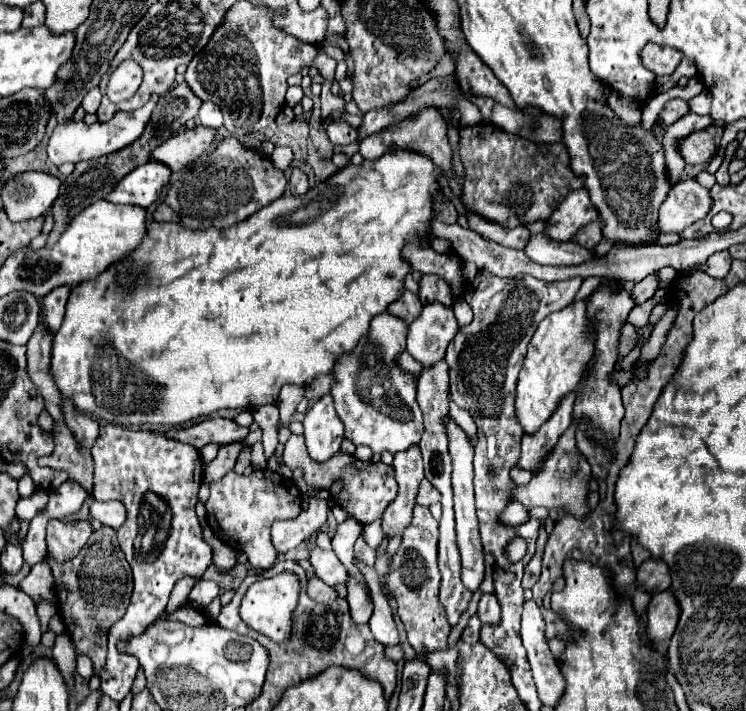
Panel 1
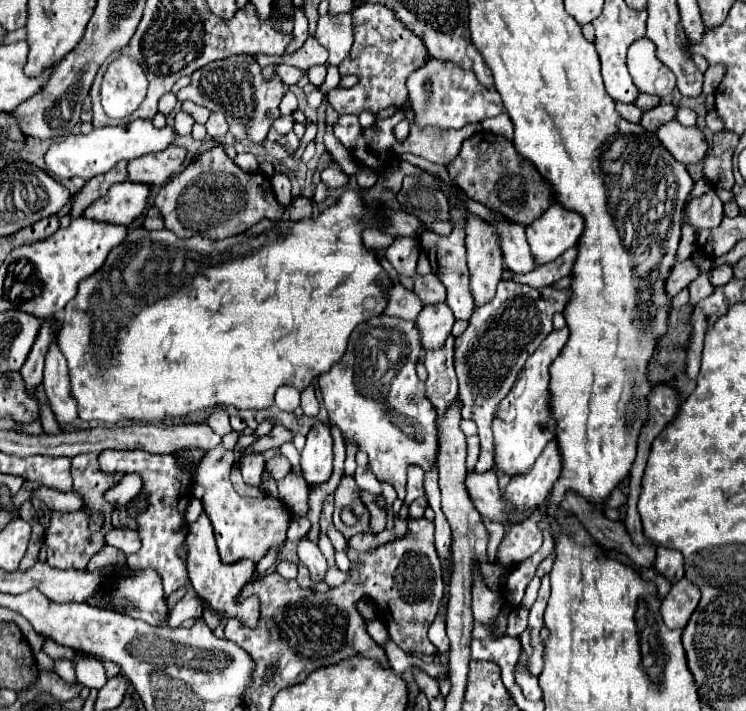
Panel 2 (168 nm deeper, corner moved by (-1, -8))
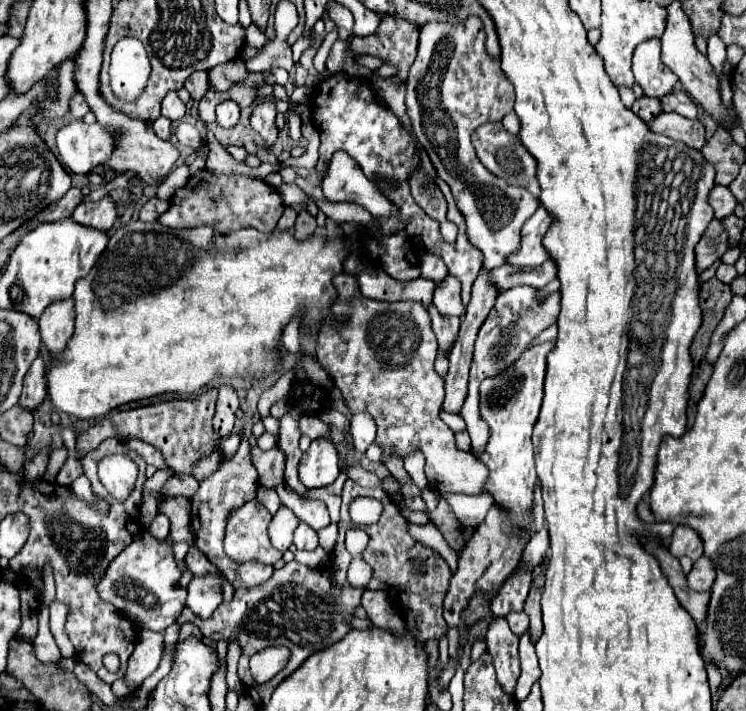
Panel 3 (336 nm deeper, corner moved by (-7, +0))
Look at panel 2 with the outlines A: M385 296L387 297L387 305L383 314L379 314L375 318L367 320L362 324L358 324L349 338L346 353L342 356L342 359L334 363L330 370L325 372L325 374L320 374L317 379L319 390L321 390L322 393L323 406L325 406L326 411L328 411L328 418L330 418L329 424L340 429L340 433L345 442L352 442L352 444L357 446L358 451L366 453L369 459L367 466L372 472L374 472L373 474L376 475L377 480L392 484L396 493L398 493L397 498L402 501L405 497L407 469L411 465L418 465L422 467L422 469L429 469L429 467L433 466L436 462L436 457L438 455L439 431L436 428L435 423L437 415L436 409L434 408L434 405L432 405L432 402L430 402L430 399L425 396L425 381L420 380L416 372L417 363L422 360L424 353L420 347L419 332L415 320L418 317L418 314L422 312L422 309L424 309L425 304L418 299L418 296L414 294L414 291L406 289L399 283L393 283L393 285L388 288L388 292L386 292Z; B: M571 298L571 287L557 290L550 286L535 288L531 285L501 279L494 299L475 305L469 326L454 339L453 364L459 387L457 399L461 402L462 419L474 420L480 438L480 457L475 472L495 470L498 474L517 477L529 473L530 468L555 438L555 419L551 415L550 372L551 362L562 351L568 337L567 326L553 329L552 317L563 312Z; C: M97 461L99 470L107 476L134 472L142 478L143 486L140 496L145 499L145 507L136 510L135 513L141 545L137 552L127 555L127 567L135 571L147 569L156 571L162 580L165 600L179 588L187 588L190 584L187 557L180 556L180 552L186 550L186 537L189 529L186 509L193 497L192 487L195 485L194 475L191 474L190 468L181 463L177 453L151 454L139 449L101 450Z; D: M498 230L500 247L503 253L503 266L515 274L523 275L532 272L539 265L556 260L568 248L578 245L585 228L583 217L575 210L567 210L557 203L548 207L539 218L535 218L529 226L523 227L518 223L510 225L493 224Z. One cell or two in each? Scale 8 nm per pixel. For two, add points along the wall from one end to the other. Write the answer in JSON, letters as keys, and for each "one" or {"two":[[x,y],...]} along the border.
{"A":{"two":[[383,314],[387,313],[395,317],[414,321]]},"B":{"two":[[553,329],[525,360],[509,392],[498,403],[492,416],[490,425],[495,469]]},"C":"one","D":{"two":[[525,227],[525,238],[530,254],[538,265]]}}

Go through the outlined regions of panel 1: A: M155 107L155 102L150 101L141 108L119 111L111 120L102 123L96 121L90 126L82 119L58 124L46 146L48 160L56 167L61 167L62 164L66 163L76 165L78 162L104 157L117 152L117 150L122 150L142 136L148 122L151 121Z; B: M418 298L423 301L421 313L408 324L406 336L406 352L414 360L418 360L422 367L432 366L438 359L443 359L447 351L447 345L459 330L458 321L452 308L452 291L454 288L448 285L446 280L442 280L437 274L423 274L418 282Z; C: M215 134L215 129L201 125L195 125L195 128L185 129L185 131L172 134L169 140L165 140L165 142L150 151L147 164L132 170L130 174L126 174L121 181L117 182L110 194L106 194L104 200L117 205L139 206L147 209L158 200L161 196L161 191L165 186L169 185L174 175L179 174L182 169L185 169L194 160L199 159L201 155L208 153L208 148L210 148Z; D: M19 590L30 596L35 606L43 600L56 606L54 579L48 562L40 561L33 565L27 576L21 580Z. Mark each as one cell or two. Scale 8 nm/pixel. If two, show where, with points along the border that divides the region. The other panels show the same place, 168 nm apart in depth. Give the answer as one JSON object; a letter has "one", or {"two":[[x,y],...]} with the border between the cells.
{"A":"one","B":{"two":[[423,302],[435,300],[451,305]]},"C":{"two":[[149,161],[154,160],[163,164],[173,175]]},"D":"one"}

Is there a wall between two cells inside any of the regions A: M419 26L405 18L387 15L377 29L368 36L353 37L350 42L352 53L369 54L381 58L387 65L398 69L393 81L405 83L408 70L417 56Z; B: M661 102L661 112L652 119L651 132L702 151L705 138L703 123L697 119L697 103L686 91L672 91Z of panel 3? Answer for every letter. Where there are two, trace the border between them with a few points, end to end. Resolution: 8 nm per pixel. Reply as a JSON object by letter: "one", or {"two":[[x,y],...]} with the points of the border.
{"A":"one","B":{"two":[[661,111],[675,111],[685,117],[696,119]]}}

